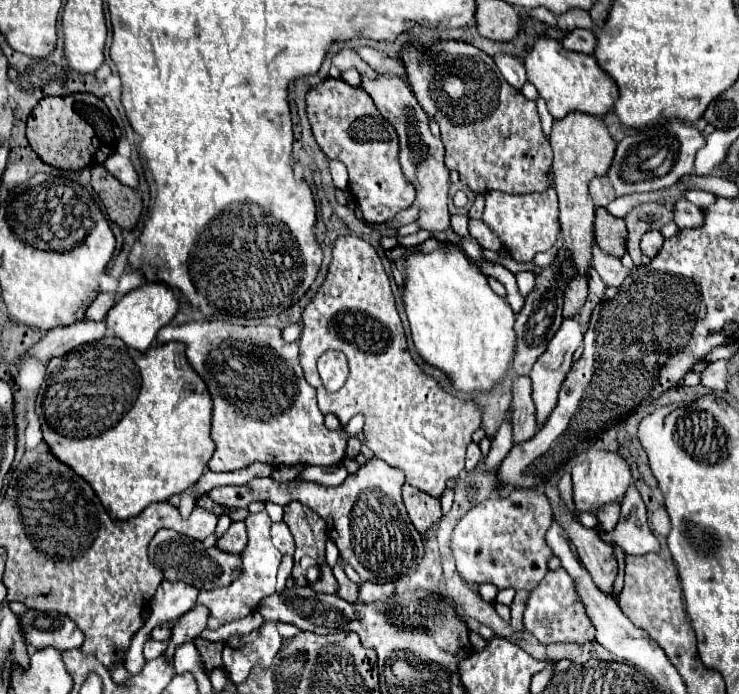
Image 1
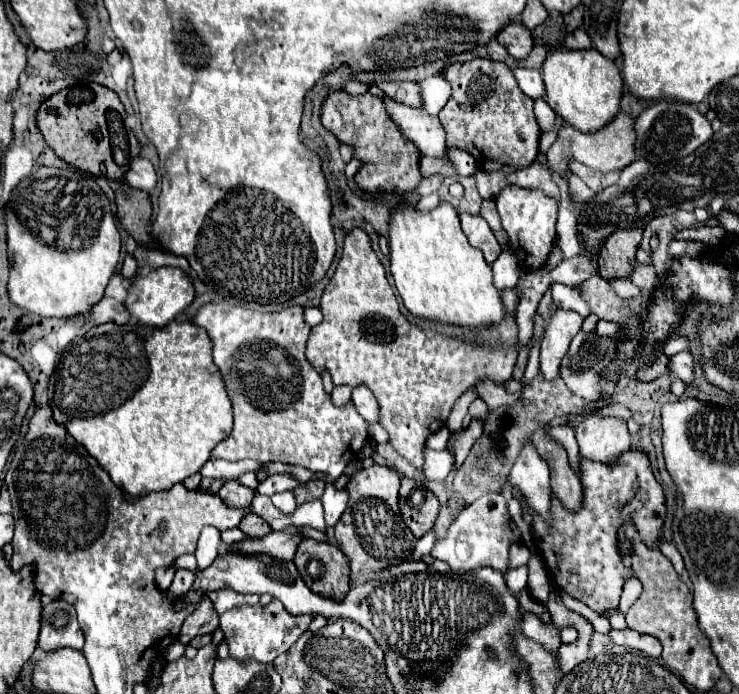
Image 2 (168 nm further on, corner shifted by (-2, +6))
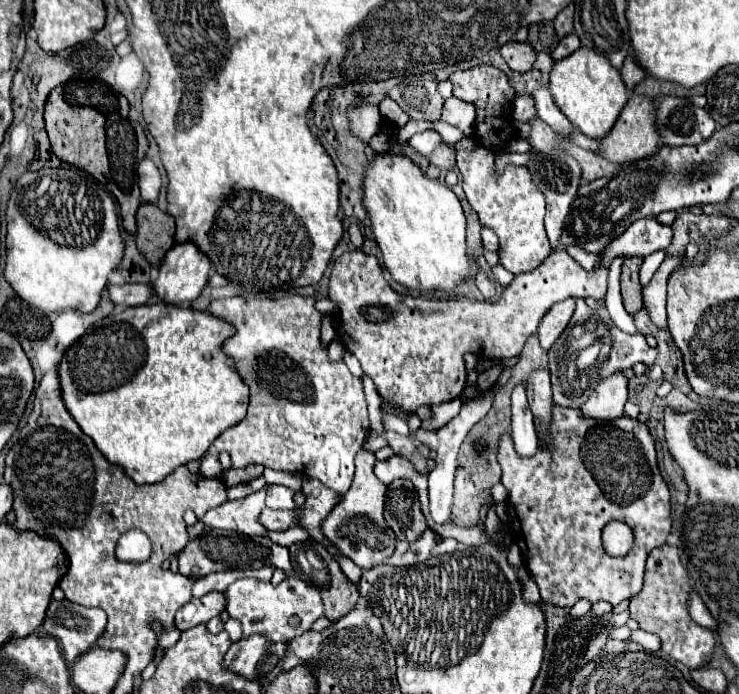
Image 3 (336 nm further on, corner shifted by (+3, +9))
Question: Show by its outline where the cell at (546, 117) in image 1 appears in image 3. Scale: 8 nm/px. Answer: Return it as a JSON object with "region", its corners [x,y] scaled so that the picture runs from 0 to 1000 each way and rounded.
{"region":[[[572,189],[567,195],[559,195],[553,200],[553,209],[570,220],[572,226],[581,226],[586,220],[586,215],[599,205],[599,199],[589,189]]]}

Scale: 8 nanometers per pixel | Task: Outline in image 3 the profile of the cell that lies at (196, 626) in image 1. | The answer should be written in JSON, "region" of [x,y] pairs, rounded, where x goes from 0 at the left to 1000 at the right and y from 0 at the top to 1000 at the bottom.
{"region":[[[280,854],[272,863],[258,863],[250,878],[245,878],[237,889],[237,903],[242,909],[250,909],[256,903],[283,898],[288,889],[294,889],[304,875],[304,860],[299,854]]]}

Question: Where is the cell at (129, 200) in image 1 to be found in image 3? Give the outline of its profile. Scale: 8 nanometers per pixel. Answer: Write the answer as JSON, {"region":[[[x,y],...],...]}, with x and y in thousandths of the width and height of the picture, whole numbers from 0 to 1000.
{"region":[[[191,293],[185,301],[185,359],[207,385],[215,385],[218,370],[234,356],[234,336],[234,313],[204,293]]]}

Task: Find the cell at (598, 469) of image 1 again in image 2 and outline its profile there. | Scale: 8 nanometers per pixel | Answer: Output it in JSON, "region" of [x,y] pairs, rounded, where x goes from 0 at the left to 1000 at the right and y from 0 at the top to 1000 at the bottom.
{"region":[[[796,599],[782,611],[779,631],[788,657],[817,669],[831,666],[842,651],[853,646],[847,608],[828,599]]]}

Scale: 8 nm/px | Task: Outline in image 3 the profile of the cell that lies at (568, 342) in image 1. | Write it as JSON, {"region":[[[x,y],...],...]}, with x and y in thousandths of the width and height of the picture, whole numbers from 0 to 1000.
{"region":[[[770,431],[770,434],[759,434],[759,437],[748,439],[737,451],[737,457],[735,457],[732,468],[729,468],[729,477],[727,477],[732,500],[737,506],[743,506],[746,497],[756,488],[756,483],[767,471],[770,460],[775,457],[775,448],[778,448],[778,431]]]}

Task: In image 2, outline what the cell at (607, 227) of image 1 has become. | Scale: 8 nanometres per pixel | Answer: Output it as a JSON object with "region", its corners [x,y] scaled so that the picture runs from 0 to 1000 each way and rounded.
{"region":[[[869,329],[831,334],[809,360],[809,395],[815,401],[850,401],[861,386],[861,360]]]}

